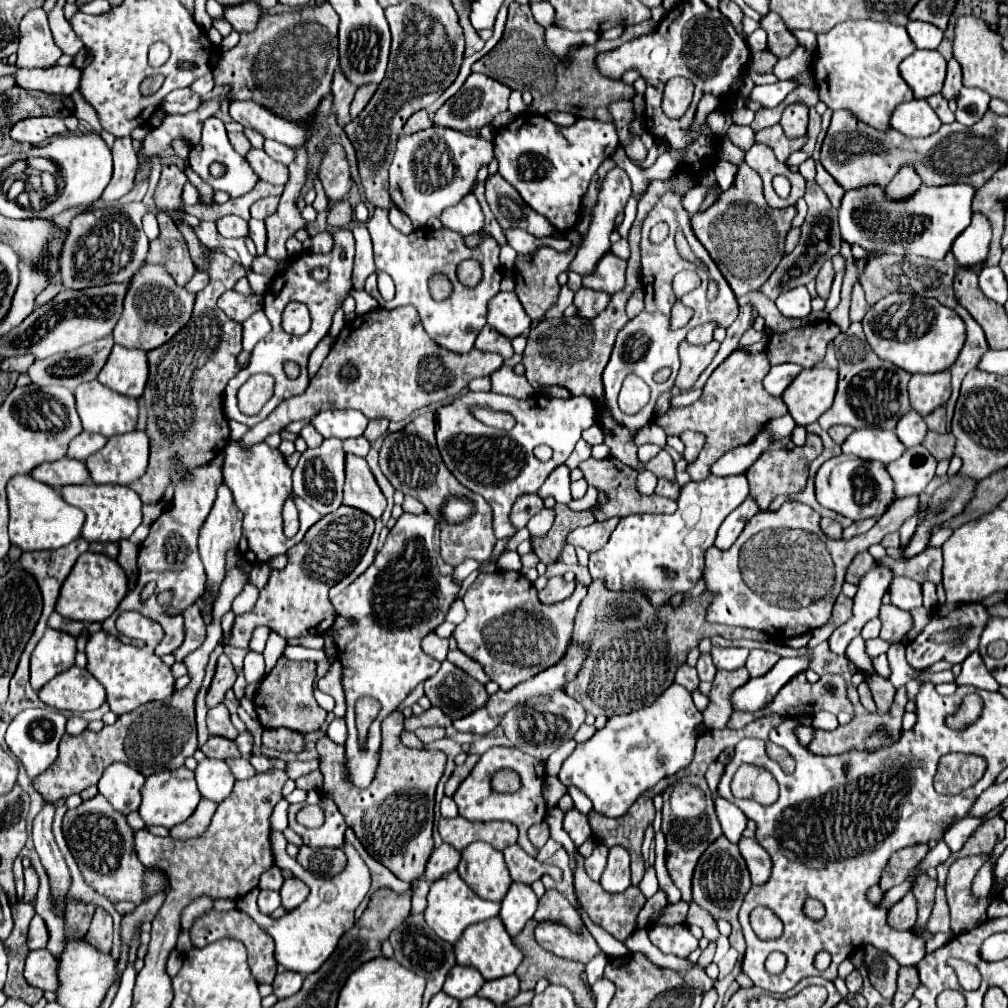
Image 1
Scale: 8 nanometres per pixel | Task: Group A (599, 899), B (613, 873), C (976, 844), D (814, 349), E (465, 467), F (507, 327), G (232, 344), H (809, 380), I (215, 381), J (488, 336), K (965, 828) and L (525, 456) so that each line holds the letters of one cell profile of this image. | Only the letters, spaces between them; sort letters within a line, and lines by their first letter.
A
B
C
D
E L
F
G I
H
J
K

